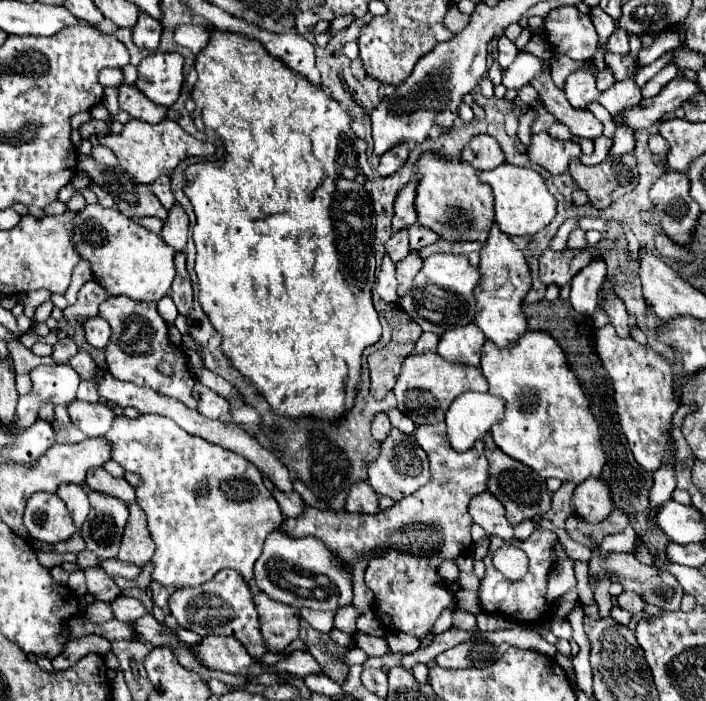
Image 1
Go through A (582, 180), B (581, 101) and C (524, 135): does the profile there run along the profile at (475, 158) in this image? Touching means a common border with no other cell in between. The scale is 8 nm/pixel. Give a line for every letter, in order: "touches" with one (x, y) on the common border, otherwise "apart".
A: apart
B: apart
C: apart

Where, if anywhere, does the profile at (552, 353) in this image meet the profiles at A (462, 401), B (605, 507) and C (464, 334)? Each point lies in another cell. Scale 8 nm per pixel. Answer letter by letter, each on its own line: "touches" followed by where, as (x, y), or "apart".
A: touches (503, 408)
B: touches (587, 478)
C: touches (481, 352)

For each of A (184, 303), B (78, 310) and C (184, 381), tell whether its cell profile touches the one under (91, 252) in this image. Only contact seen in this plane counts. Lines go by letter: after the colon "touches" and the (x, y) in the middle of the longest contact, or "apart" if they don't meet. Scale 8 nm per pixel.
A: touches (175, 274)
B: touches (101, 287)
C: touches (132, 299)

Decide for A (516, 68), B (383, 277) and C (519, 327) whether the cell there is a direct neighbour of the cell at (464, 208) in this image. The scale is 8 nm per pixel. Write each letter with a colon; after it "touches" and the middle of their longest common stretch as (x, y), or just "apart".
A: apart
B: apart
C: touches (489, 232)

